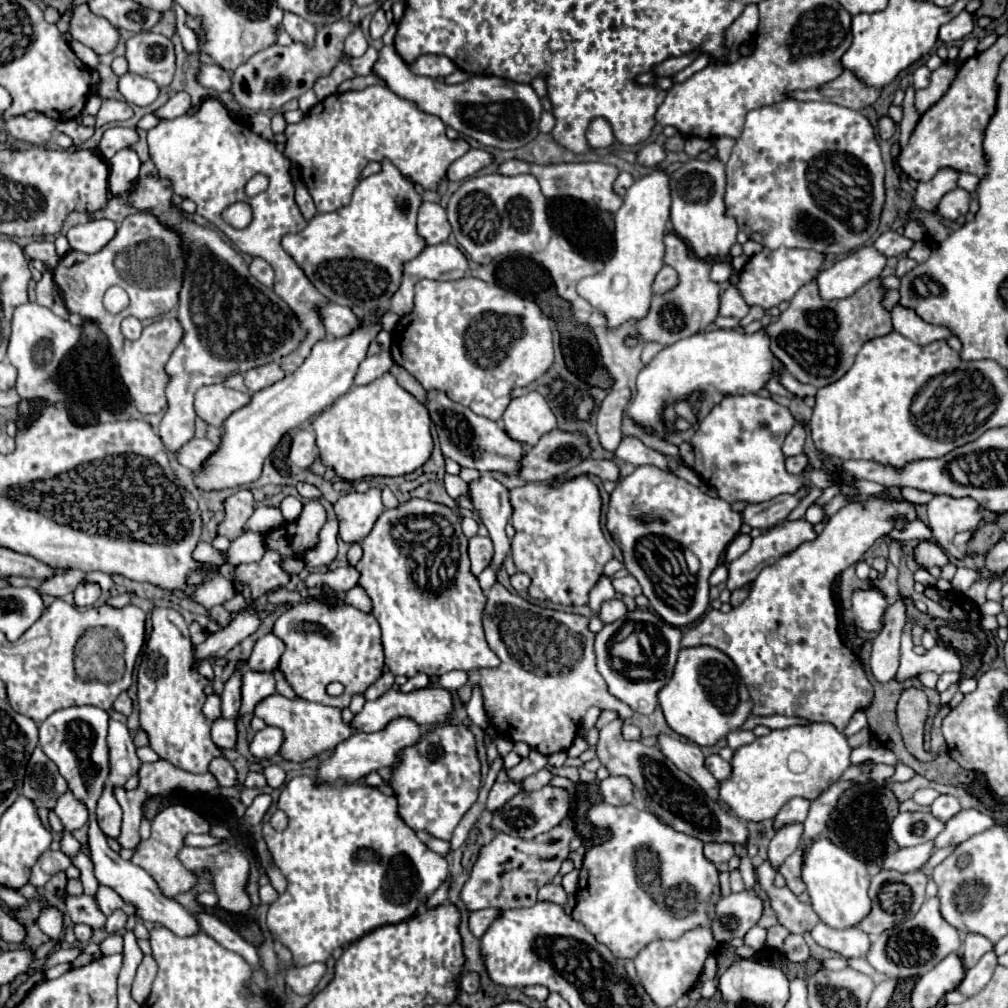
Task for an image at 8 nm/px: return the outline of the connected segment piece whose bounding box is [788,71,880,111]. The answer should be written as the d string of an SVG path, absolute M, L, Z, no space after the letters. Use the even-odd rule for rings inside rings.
M844 71L840 77L836 77L834 81L826 83L818 89L792 91L792 93L788 93L788 97L794 97L798 101L832 101L836 105L844 105L844 107L860 111L860 109L872 105L880 97L880 91L864 89L864 85L860 85L860 81L856 81L856 77L852 77L852 73Z

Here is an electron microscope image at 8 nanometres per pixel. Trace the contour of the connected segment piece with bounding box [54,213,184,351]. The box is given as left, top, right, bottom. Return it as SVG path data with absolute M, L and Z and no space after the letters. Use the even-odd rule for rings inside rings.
M134 213L120 223L116 235L98 253L86 255L80 251L70 251L60 257L54 269L54 283L62 291L66 309L70 313L78 313L82 319L94 321L108 337L110 347L120 351L120 319L132 315L142 321L168 313L176 307L182 273L184 255L180 249L180 237L160 225L160 221L156 221L150 213ZM112 285L120 285L130 297L130 305L118 315L110 315L102 305L102 297Z

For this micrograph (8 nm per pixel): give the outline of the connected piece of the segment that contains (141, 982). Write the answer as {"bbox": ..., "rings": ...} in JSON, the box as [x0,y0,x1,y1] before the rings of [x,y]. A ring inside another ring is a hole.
{"bbox":[132,955,158,1003],"rings":[[[144,955],[142,963],[138,967],[134,985],[132,985],[132,997],[134,997],[134,1001],[138,1001],[138,1003],[144,1003],[146,1001],[146,997],[150,995],[152,981],[156,977],[156,971],[158,971],[158,965],[156,965],[154,957],[152,955]]]}

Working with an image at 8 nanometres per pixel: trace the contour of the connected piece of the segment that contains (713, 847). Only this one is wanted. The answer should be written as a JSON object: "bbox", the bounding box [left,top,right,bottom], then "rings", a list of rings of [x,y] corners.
{"bbox":[704,843,734,865],"rings":[[[708,843],[708,845],[704,845],[704,855],[714,865],[728,863],[730,857],[734,855],[734,847],[728,843]]]}

